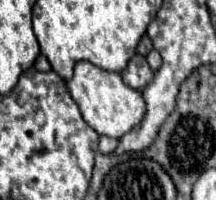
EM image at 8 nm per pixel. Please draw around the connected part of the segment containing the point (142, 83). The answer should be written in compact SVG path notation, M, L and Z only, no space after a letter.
M135 54L135 56L129 60L125 72L121 72L121 78L123 78L123 82L125 82L127 86L131 86L133 90L141 92L141 90L153 80L153 70L149 68L145 56Z

